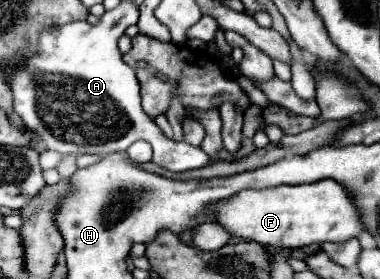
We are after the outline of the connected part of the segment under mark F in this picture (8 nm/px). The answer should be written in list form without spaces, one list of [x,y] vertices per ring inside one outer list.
[[[332,180],[266,190],[242,190],[226,200],[212,202],[208,214],[212,216],[212,222],[222,226],[232,238],[244,238],[248,242],[276,248],[300,248],[326,240],[344,242],[364,230],[350,194]]]

